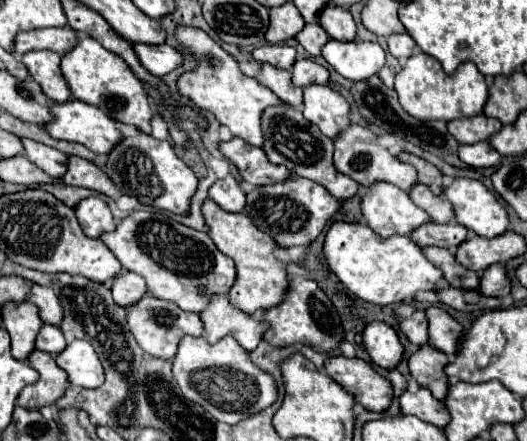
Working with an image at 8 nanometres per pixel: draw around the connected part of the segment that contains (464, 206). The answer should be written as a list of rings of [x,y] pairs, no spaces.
[[[456,177],[442,193],[454,207],[454,221],[482,237],[496,237],[508,229],[506,209],[476,179]]]

